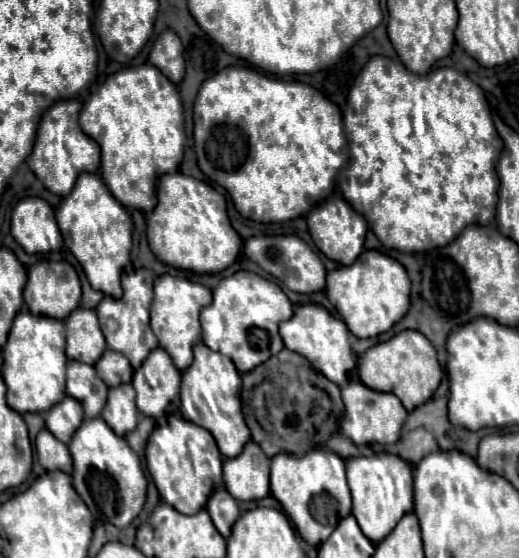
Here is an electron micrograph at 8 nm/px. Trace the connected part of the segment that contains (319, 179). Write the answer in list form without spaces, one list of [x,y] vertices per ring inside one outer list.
[[[228,66],[228,68],[220,70],[218,74],[214,74],[212,78],[204,80],[204,84],[202,84],[202,88],[196,96],[196,102],[194,102],[194,150],[196,150],[196,156],[198,156],[200,170],[206,174],[208,180],[216,182],[218,186],[222,186],[230,194],[230,198],[234,200],[236,210],[244,218],[250,218],[254,222],[264,222],[264,224],[268,224],[268,222],[286,222],[286,220],[292,220],[292,218],[298,218],[298,216],[306,214],[314,206],[314,202],[324,200],[332,192],[336,172],[346,162],[346,138],[344,138],[344,132],[342,132],[342,112],[334,102],[324,98],[316,88],[312,88],[308,84],[282,82],[282,80],[272,78],[272,76],[264,76],[264,74],[260,74],[252,68]]]

